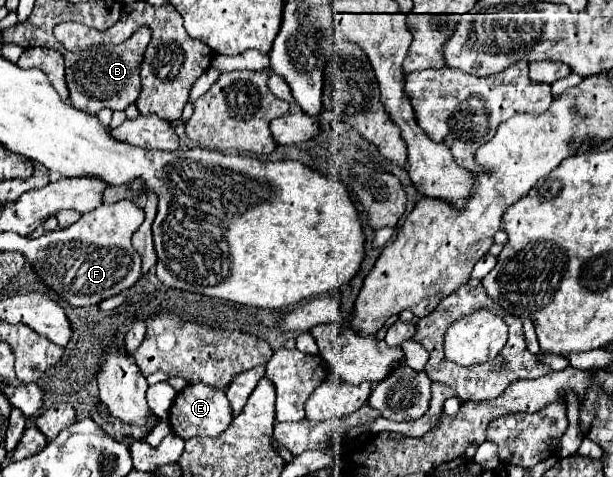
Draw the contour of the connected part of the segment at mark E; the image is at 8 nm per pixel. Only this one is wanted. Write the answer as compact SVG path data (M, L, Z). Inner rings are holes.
M204 383L186 385L184 391L180 391L176 395L174 405L170 409L172 431L176 435L180 435L182 439L190 439L190 437L198 437L198 435L200 437L216 437L229 427L233 418L232 408L226 398L224 389L210 387L210 385L204 385ZM182 433L188 433L188 435L184 437Z

